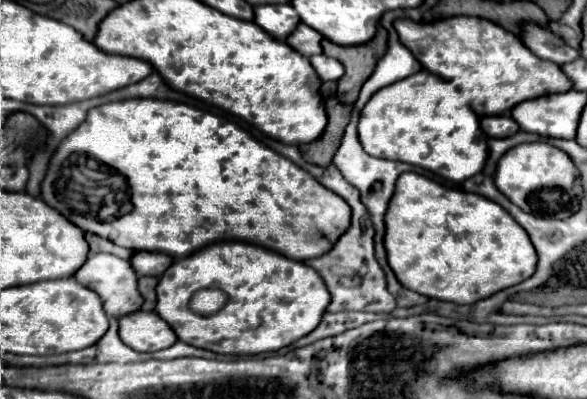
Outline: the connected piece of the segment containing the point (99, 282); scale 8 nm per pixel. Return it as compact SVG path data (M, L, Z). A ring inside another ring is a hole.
M105 252L89 254L87 262L75 272L75 278L77 278L77 282L95 290L101 296L101 300L105 304L105 312L109 316L121 318L125 314L131 314L135 310L139 310L141 304L143 304L143 298L137 292L137 276L133 272L133 268L129 266L127 260L121 260L113 254L105 254Z

